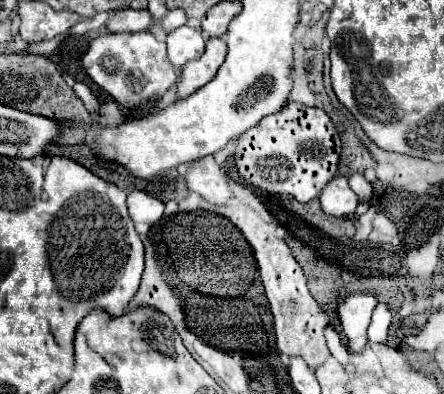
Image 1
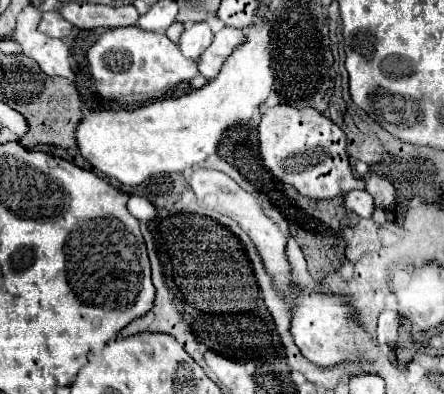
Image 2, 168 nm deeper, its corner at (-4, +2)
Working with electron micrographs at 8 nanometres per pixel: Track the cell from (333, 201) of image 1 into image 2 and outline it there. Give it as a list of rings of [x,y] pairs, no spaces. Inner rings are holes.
[[[351,191],[345,195],[345,207],[349,211],[355,211],[359,217],[367,219],[373,215],[375,211],[375,205],[373,205],[373,199],[367,191]]]

